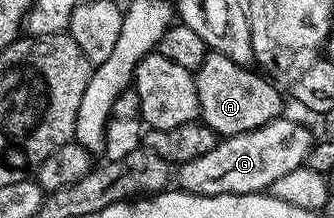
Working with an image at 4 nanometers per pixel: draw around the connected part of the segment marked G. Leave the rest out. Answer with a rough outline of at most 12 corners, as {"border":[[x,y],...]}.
{"border":[[287,117],[181,164],[193,195],[269,192],[315,136]]}

